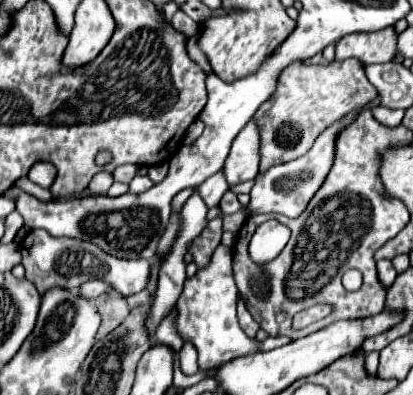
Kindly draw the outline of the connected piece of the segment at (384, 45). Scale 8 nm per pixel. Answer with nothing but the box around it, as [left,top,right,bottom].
[336,26,396,66]

